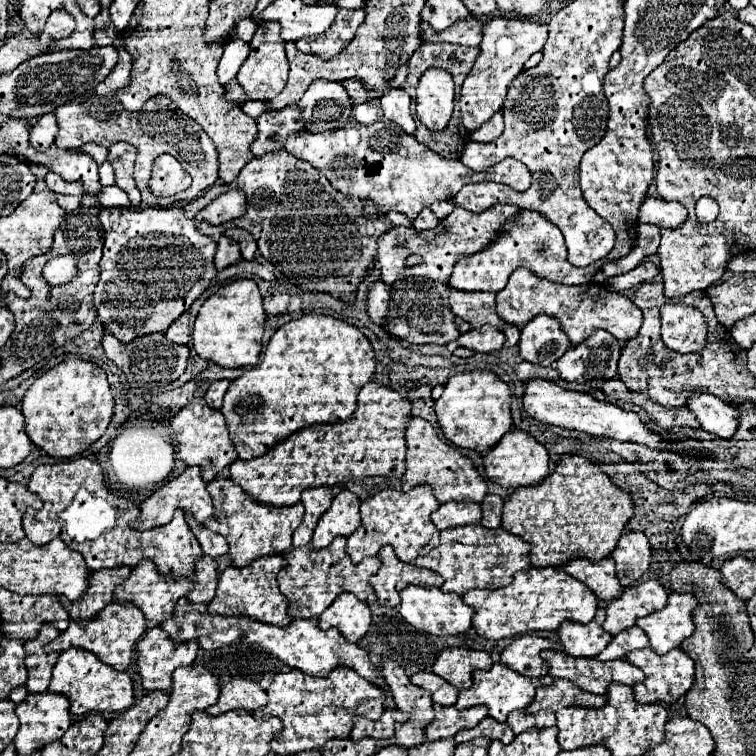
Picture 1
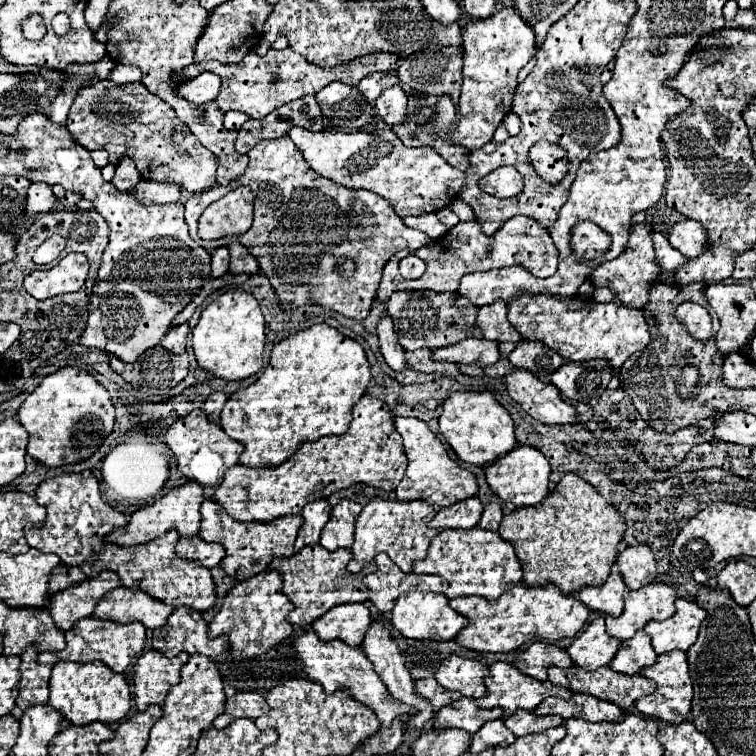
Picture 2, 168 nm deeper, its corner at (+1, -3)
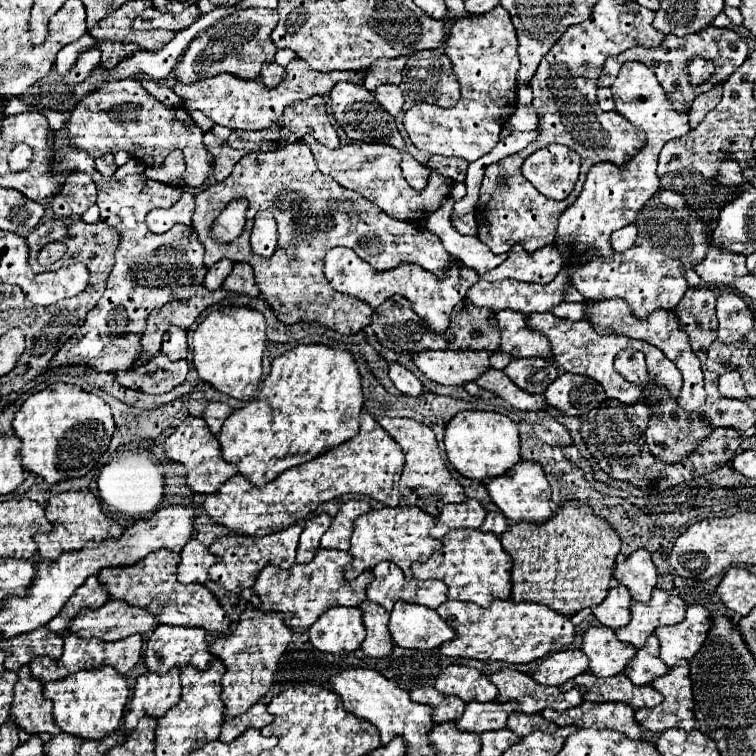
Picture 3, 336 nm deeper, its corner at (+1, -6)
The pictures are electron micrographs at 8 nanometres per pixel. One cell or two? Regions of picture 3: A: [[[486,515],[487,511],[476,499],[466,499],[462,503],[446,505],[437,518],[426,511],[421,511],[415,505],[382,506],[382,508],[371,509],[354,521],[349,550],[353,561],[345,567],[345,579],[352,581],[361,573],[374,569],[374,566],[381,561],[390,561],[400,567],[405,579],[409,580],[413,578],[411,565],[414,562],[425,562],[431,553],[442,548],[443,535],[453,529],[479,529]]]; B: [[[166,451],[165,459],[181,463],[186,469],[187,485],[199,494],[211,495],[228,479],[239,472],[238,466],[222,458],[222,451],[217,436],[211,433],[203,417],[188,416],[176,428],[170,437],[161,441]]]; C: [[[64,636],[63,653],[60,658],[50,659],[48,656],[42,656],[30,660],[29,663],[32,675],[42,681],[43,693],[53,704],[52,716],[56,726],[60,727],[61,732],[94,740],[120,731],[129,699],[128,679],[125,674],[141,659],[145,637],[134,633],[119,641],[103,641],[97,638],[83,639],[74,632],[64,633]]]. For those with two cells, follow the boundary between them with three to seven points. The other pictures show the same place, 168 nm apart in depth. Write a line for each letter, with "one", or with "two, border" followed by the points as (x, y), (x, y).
A: two, border (437, 518), (435, 524), (429, 530), (429, 534), (440, 539)
B: one
C: two, border (124, 676), (113, 666), (104, 664), (96, 668), (83, 668), (72, 674), (42, 683)

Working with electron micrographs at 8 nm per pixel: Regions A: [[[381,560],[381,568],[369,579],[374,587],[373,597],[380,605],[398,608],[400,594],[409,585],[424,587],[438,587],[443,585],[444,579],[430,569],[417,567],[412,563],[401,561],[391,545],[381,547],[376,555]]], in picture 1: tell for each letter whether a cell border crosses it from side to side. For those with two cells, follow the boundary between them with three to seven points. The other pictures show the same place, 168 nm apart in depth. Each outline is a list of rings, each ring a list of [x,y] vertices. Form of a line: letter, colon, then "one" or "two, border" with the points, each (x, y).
A: one

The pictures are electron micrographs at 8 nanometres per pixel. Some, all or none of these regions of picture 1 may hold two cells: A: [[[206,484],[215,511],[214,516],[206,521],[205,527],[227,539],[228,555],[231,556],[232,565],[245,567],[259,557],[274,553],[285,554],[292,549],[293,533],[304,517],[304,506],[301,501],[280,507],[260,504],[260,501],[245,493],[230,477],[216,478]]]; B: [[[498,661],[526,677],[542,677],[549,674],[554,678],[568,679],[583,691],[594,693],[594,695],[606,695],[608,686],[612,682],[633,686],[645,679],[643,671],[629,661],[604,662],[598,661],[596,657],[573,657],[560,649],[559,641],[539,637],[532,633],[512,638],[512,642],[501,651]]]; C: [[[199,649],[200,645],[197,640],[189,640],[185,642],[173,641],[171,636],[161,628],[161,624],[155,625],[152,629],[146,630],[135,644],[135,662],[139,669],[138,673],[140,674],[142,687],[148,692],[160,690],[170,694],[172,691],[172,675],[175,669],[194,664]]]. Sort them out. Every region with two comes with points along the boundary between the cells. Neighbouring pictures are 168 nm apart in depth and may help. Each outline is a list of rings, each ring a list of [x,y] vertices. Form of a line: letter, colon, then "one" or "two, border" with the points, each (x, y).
A: one
B: two, border (559, 648), (546, 648), (540, 654), (547, 664), (548, 673)
C: one

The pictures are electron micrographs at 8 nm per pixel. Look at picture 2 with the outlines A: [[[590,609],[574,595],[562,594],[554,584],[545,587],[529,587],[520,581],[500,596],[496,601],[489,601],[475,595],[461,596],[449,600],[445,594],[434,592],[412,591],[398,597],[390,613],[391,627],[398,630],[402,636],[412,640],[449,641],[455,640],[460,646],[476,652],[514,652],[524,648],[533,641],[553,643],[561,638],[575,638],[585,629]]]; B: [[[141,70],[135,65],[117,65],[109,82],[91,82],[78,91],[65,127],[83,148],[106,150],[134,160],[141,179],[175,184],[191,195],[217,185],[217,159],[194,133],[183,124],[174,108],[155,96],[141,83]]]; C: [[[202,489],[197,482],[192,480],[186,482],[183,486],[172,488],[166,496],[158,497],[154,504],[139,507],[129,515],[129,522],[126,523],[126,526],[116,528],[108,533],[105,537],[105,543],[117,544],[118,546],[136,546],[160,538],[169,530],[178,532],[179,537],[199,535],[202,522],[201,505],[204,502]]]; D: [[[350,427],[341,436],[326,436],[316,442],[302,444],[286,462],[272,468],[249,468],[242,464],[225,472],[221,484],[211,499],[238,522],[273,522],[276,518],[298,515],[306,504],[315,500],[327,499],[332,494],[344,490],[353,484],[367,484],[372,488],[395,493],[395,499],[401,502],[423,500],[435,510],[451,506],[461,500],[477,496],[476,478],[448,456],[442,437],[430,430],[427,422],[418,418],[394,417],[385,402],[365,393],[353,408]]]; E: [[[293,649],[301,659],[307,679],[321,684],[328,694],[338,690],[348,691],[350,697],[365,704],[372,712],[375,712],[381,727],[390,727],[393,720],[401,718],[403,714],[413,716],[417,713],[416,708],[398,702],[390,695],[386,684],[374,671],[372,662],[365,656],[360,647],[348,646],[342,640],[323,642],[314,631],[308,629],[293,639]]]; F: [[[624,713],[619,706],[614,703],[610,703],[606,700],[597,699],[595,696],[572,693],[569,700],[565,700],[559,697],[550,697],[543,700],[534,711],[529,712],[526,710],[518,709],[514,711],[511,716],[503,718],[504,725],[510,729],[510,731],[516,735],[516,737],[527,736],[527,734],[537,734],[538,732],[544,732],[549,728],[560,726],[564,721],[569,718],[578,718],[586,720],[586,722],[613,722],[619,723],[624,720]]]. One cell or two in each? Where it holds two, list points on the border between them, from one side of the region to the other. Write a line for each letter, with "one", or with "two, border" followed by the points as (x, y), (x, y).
A: two, border (449, 600), (449, 605), (467, 620), (467, 623), (454, 636), (455, 639)
B: two, border (109, 82), (125, 83), (140, 83)
C: one
D: two, border (395, 417), (393, 425), (402, 438), (406, 457), (404, 474), (397, 484), (395, 491)
E: one
F: two, border (532, 711), (542, 715), (557, 714), (565, 720)

